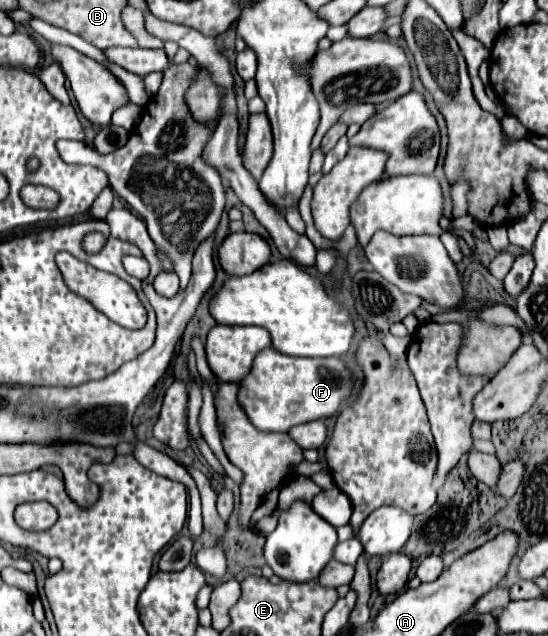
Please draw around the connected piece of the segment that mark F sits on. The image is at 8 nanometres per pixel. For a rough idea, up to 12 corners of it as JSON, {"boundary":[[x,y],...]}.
{"boundary":[[266,347],[238,387],[258,431],[338,413],[354,381],[338,357]]}

